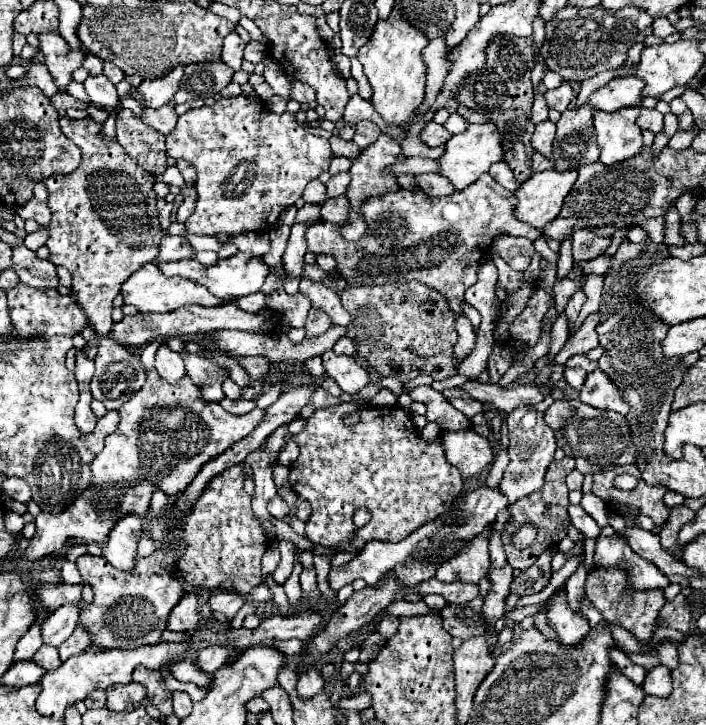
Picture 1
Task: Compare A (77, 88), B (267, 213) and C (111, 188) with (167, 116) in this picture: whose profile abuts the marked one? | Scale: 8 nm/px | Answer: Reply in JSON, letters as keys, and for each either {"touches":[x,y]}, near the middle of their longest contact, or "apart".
{"A":"apart","B":{"touches":[174,126]},"C":"apart"}

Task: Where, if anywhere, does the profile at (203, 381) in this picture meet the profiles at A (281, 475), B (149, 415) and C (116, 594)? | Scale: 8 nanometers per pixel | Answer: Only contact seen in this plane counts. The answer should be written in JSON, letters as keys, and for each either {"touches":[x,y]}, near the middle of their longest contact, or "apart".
{"A":"apart","B":{"touches":[199,391]},"C":"apart"}

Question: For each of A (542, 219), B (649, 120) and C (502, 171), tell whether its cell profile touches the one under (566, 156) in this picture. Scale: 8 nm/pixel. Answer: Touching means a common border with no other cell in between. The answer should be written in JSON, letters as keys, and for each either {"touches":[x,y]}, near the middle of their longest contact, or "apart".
{"A":{"touches":[564,170]},"B":"apart","C":"apart"}

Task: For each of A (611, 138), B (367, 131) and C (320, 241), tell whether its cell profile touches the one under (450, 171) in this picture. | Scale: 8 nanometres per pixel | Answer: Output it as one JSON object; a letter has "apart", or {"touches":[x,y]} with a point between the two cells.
{"A":"apart","B":"apart","C":{"touches":[472,182]}}

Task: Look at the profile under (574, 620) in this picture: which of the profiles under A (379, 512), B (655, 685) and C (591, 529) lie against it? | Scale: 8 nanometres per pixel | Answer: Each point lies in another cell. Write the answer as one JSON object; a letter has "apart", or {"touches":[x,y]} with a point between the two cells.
{"A":"apart","B":"apart","C":"apart"}

